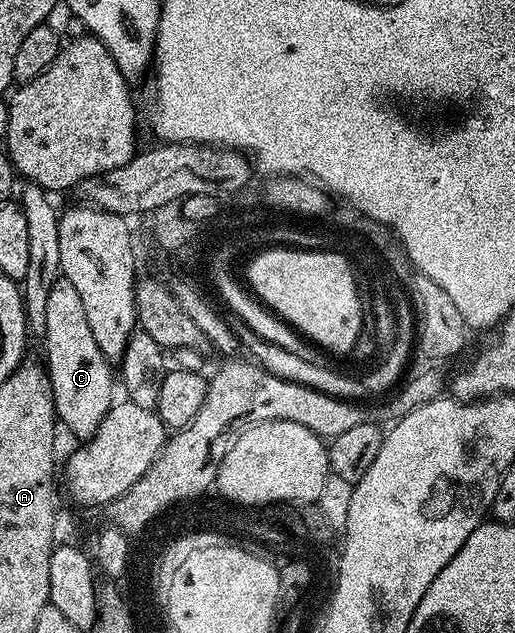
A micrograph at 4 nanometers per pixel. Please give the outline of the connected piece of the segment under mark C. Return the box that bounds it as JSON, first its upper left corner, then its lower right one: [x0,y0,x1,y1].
[41,279,113,439]

